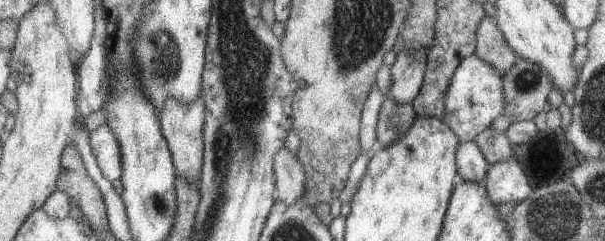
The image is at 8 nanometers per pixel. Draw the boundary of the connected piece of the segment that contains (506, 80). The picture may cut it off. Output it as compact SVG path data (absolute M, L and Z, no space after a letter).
M519 57L518 61L502 77L504 109L501 115L509 117L510 123L533 119L547 103L546 95L551 88L550 77L538 65Z

